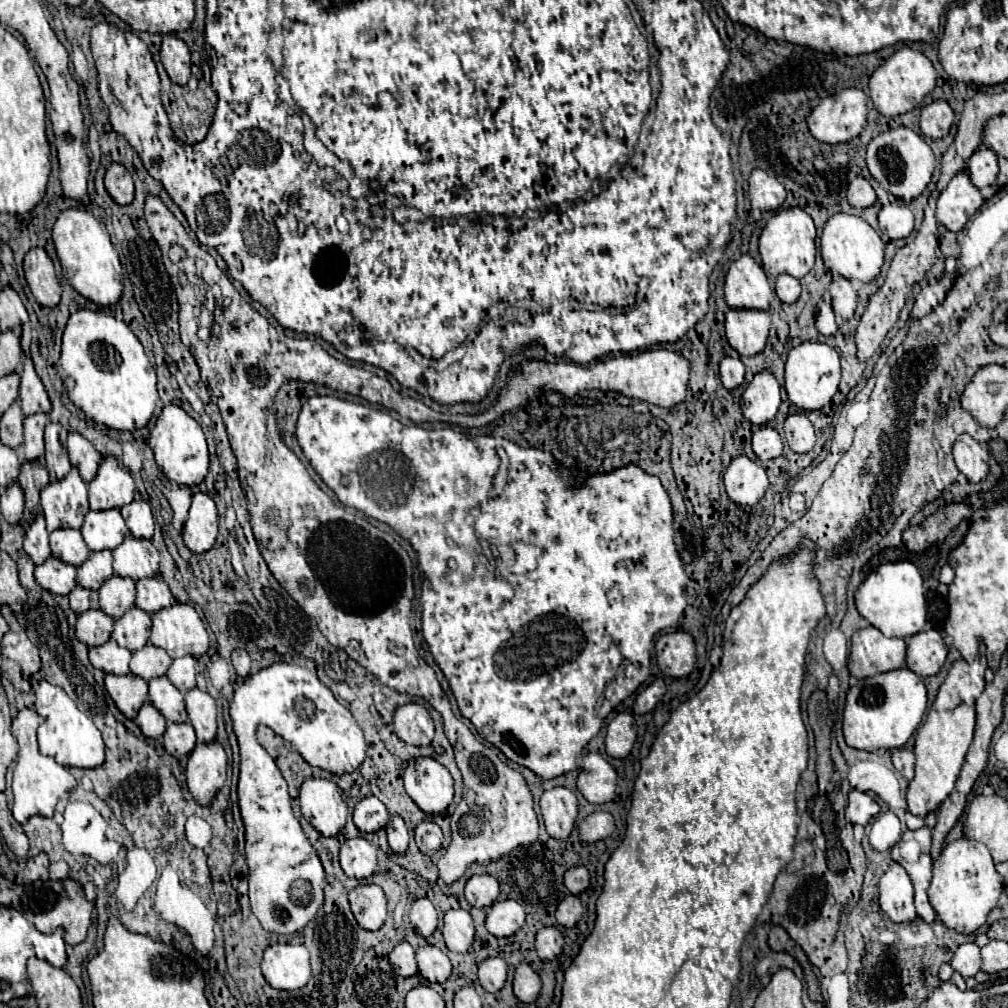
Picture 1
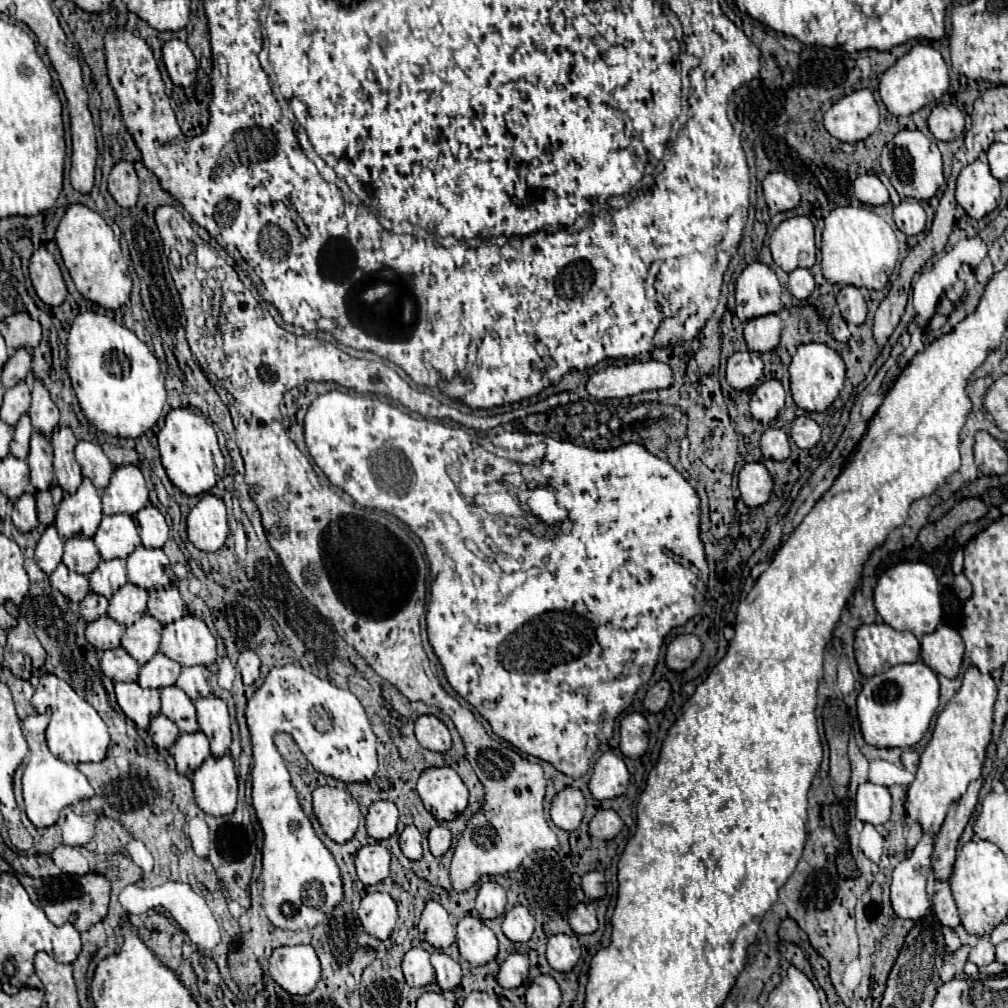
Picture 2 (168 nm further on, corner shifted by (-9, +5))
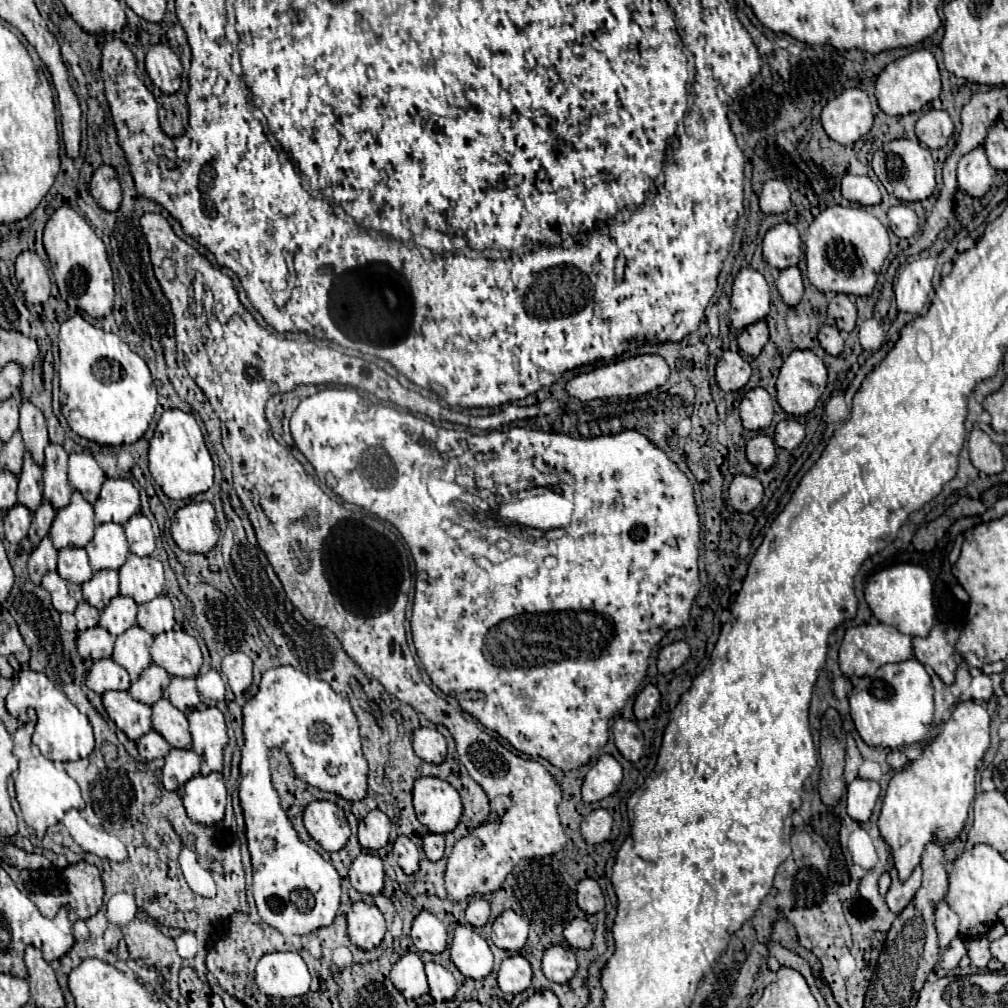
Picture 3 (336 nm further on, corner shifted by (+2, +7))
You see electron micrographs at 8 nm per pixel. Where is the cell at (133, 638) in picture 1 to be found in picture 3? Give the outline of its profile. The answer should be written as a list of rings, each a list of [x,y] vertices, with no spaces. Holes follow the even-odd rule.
[[[134,625],[132,629],[124,631],[118,639],[116,639],[116,645],[114,645],[114,655],[112,659],[124,667],[130,675],[130,679],[138,679],[144,669],[148,669],[148,665],[152,663],[150,661],[150,647],[152,647],[152,641],[154,637],[140,629],[138,625]]]

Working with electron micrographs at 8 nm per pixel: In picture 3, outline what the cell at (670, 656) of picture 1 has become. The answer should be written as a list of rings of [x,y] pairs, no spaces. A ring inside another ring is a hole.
[[[686,641],[670,643],[658,655],[658,671],[666,675],[666,673],[678,669],[688,657],[690,657],[690,647]]]

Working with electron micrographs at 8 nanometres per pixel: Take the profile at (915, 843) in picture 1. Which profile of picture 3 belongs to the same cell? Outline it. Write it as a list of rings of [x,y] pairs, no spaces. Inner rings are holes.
[[[942,901],[942,903],[936,907],[936,932],[940,949],[950,947],[952,939],[958,937],[958,923],[960,923],[958,915]]]

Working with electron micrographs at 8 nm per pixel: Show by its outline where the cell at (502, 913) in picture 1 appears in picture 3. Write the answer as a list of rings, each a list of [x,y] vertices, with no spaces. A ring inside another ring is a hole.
[[[504,911],[492,925],[492,943],[506,951],[520,951],[528,939],[528,923],[514,911]]]

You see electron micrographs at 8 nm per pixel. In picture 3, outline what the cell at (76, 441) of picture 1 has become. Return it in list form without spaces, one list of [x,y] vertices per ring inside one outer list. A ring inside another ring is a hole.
[[[72,453],[68,463],[68,479],[70,485],[80,491],[88,503],[94,503],[98,499],[102,483],[106,481],[106,475],[90,453]]]

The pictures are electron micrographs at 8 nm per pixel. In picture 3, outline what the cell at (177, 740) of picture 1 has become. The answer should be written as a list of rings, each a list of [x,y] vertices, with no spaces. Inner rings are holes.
[[[170,749],[162,767],[162,783],[166,791],[180,791],[186,781],[200,773],[200,757],[192,749]]]

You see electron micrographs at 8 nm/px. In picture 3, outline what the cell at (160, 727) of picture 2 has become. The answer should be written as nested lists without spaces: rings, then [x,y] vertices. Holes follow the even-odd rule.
[[[150,731],[150,733],[146,733],[144,737],[140,737],[140,739],[136,741],[136,745],[138,745],[140,757],[146,759],[146,761],[164,759],[164,757],[168,755],[168,751],[170,751],[168,741],[166,741],[162,735],[158,735],[156,731]]]

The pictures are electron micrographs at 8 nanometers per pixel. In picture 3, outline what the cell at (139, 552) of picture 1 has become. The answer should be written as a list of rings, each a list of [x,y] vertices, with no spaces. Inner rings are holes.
[[[128,555],[128,561],[120,569],[120,595],[132,597],[138,605],[152,601],[154,597],[162,595],[164,591],[164,569],[156,557],[136,557]]]

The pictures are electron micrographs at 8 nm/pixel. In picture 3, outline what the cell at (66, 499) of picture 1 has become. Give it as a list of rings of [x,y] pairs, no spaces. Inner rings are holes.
[[[74,491],[70,505],[56,513],[50,539],[56,549],[86,547],[94,537],[94,527],[94,507],[84,501],[78,491]]]

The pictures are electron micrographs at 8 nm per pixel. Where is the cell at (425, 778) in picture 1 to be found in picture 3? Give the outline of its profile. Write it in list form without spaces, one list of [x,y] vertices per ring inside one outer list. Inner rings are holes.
[[[420,777],[414,783],[414,809],[418,815],[418,821],[430,829],[430,833],[450,833],[456,829],[460,815],[462,815],[462,801],[458,791],[448,785],[446,781],[440,781],[436,777]]]

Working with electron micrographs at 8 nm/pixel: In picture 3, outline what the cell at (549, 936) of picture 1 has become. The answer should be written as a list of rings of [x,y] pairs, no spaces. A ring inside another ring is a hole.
[[[554,945],[544,953],[542,967],[544,967],[546,979],[554,983],[568,983],[578,969],[574,951],[568,947],[560,947],[560,945]]]

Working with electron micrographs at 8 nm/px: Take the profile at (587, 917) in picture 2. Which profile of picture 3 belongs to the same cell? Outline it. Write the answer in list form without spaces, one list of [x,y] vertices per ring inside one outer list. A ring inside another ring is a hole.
[[[576,919],[564,929],[564,937],[566,937],[568,947],[574,951],[576,949],[590,949],[592,939],[594,939],[594,931],[586,919]]]

